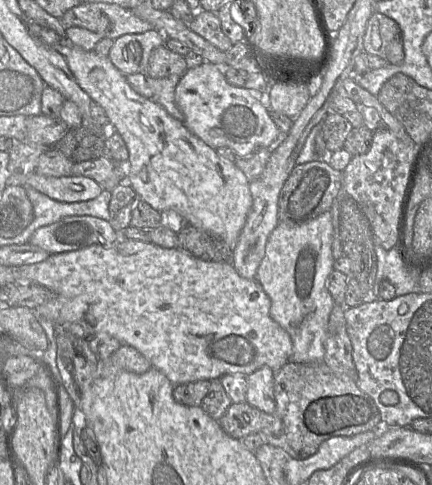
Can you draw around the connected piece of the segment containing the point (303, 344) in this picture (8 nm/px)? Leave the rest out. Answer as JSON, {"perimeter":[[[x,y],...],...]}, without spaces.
{"perimeter":[[[330,211],[299,226],[279,222],[265,247],[264,257],[255,279],[271,301],[270,316],[291,337],[292,362],[323,362],[325,333],[334,300],[327,289],[326,279],[331,273],[334,258],[331,253],[333,225]]]}

